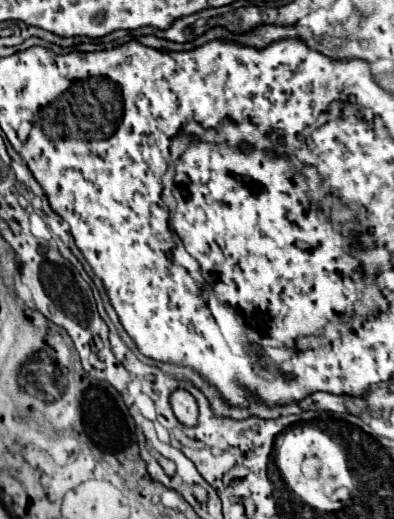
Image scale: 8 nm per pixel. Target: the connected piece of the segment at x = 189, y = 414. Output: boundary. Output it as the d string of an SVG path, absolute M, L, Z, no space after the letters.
M176 390L170 396L170 402L172 402L172 410L174 410L176 418L184 426L196 426L196 422L198 422L198 406L196 406L196 400L186 390Z

